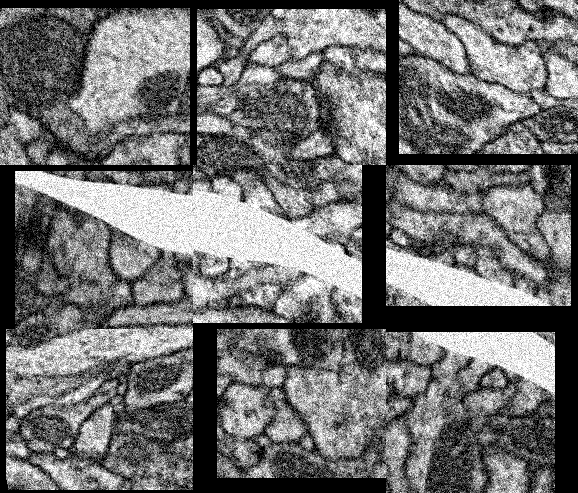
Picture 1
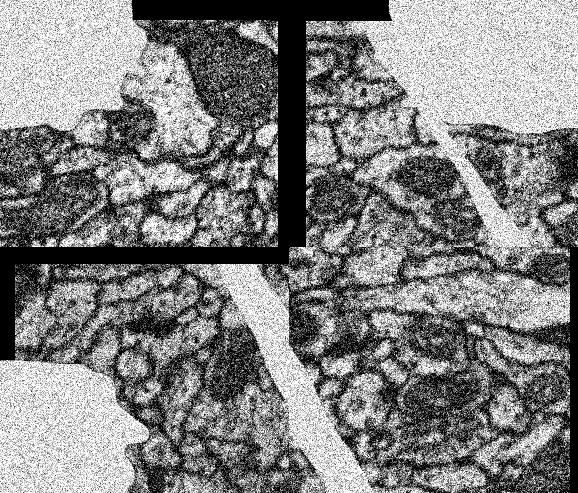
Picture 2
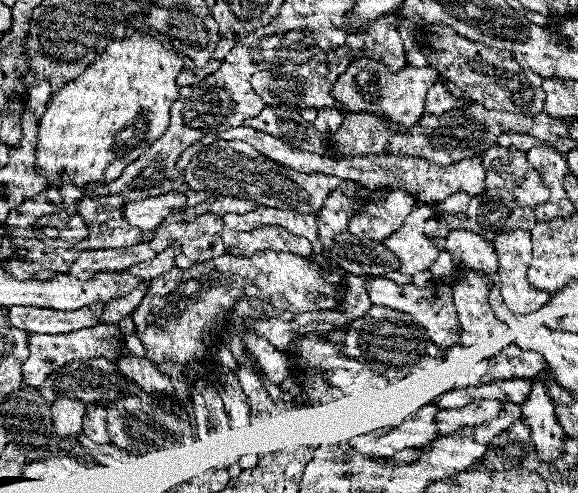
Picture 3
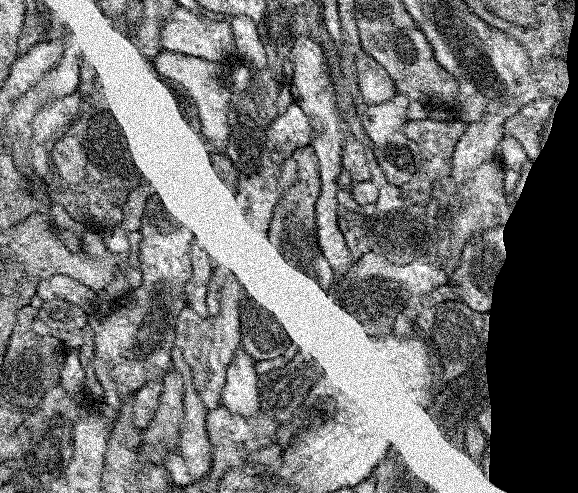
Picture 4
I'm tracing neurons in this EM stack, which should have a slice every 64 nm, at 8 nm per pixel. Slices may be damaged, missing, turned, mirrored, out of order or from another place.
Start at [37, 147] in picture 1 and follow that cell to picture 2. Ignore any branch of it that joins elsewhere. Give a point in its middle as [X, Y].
[240, 148]

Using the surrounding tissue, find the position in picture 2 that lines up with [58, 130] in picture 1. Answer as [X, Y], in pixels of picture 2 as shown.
[230, 141]

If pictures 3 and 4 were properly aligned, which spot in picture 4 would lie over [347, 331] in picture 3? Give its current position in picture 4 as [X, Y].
[124, 186]

